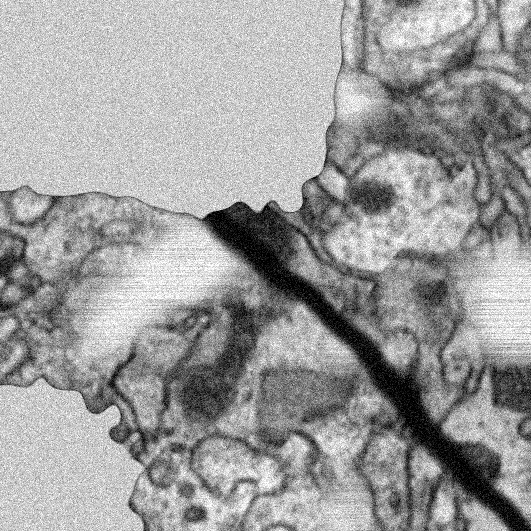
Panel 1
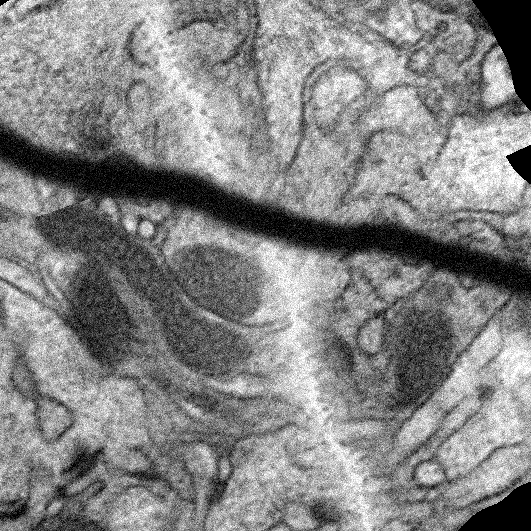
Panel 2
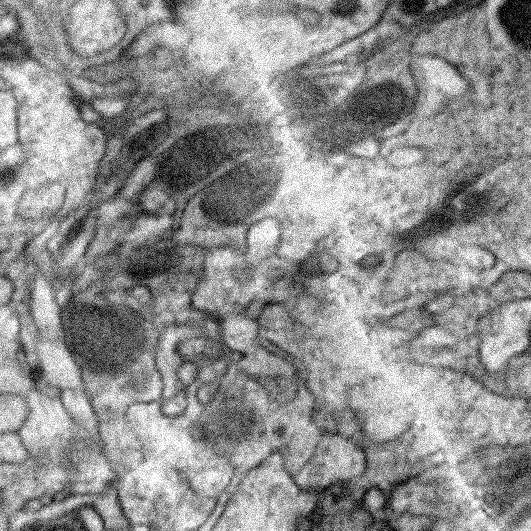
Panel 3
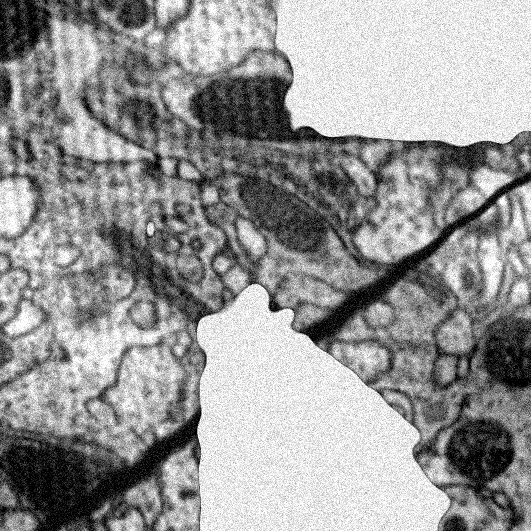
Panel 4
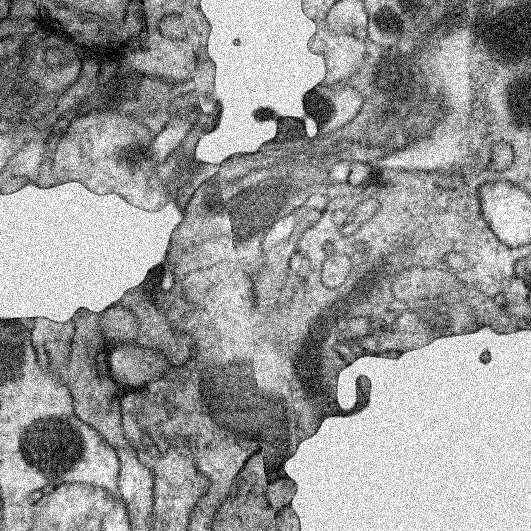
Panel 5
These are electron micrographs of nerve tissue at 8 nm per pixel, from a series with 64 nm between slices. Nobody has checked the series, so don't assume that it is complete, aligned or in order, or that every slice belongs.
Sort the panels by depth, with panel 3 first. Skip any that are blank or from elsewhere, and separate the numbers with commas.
3, 2, 4, 5, 1

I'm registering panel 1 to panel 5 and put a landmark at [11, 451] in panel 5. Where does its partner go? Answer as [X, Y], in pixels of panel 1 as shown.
[506, 475]

